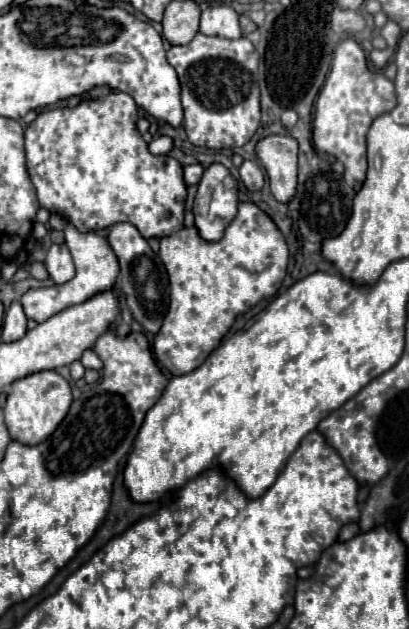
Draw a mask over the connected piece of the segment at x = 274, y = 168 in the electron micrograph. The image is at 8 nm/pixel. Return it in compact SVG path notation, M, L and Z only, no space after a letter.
M269 135L257 143L257 157L269 175L269 187L279 203L289 203L297 195L297 139L289 135Z

